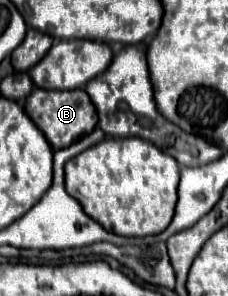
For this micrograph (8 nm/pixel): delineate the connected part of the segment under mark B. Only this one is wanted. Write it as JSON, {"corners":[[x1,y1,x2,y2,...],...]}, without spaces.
{"corners":[[34,89,32,95,26,99,24,105,30,119,38,125,38,129,46,135,52,149,68,147,76,139,92,133,92,129,98,125,98,113,84,89,72,89,72,91,48,91,48,89]]}

